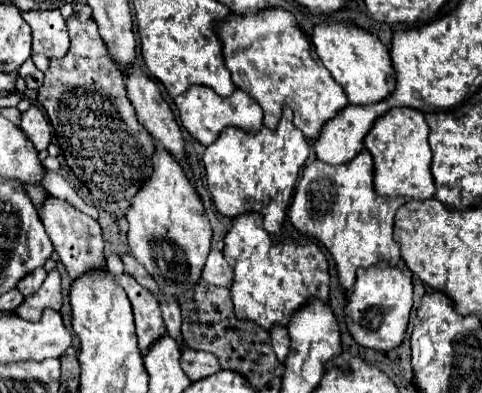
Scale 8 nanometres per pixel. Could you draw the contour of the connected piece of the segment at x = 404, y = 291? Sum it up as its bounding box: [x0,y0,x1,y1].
[345,264,413,352]

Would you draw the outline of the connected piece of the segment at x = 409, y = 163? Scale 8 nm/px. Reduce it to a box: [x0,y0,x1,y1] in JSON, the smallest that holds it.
[365,108,435,200]

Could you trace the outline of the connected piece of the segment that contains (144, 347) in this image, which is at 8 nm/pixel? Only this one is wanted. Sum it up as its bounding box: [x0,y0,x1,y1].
[115,274,167,356]

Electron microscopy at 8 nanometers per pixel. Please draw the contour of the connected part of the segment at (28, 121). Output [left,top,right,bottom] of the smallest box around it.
[19,104,51,152]

